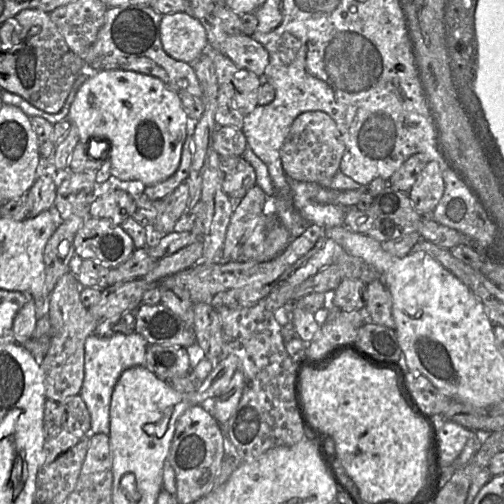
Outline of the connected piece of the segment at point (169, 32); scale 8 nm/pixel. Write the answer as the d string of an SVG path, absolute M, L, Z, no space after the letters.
M185 12L163 15L160 37L163 49L169 56L189 64L193 64L209 49L204 26Z

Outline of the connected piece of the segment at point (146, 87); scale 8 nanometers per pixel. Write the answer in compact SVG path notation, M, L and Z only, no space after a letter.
M127 70L93 71L78 89L68 120L76 126L82 144L92 145L96 139L108 143L108 150L104 148L104 160L111 164L111 176L121 181L139 181L146 187L151 186L171 177L180 165L188 115L179 93L157 77Z

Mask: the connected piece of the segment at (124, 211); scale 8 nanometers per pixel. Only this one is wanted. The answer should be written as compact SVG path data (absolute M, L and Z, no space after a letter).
M113 190L97 197L91 204L89 217L107 219L121 225L129 217L133 217L135 199L124 190Z

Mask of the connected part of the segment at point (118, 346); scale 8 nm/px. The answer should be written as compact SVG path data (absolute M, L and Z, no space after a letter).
M136 332L109 336L94 333L86 339L85 374L79 395L83 398L91 416L91 434L109 435L110 404L114 387L123 371L144 365L148 346L147 340Z

